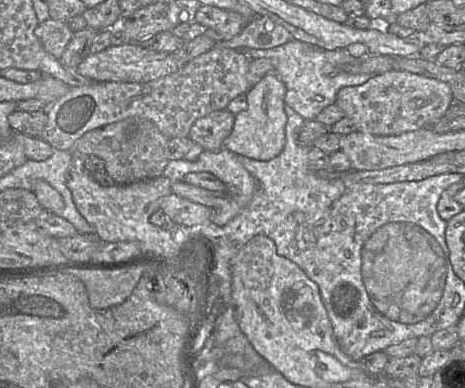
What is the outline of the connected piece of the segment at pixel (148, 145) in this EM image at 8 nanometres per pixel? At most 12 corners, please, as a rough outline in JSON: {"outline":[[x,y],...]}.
{"outline":[[130,117],[85,133],[74,165],[105,161],[118,184],[162,176],[169,139]]}

